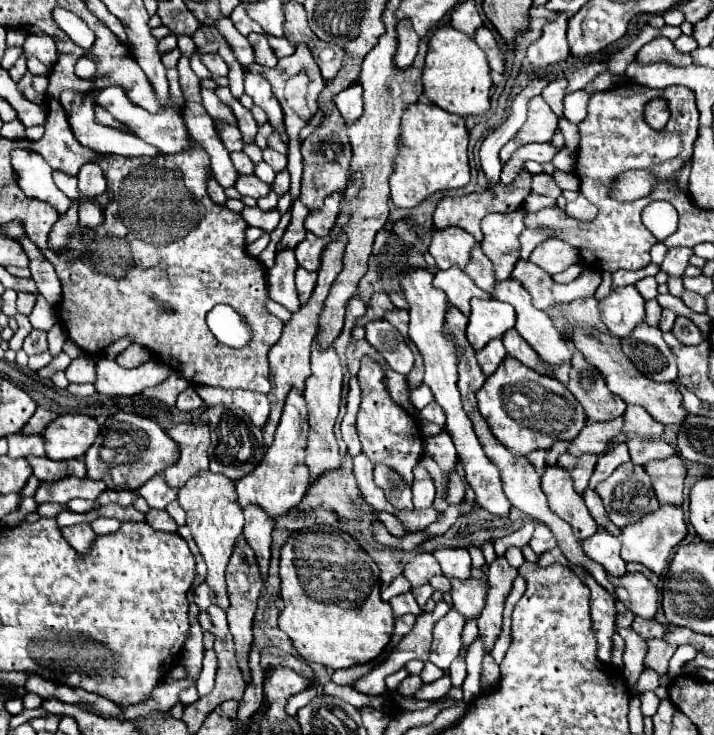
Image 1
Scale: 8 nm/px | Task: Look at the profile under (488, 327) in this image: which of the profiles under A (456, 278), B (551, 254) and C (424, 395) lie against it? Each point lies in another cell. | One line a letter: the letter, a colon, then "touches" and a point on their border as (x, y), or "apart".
A: touches (476, 297)
B: apart
C: apart

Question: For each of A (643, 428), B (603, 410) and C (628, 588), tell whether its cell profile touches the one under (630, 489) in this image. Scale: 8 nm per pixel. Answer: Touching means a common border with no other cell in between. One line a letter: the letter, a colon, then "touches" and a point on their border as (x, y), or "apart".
A: apart
B: apart
C: apart

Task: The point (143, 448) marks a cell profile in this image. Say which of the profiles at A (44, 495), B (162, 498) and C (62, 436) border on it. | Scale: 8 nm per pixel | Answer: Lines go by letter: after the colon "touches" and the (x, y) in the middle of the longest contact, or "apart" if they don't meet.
A: touches (98, 479)
B: touches (147, 480)
C: touches (92, 443)

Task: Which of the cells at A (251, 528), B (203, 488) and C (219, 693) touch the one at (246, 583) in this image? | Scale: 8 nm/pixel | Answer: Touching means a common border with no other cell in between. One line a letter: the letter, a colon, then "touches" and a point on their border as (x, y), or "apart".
A: touches (254, 556)
B: touches (226, 573)
C: touches (241, 674)

